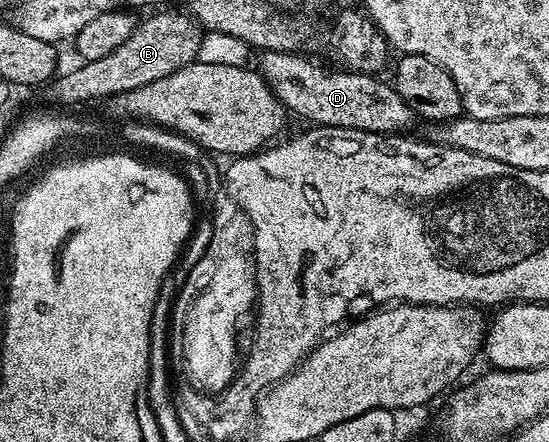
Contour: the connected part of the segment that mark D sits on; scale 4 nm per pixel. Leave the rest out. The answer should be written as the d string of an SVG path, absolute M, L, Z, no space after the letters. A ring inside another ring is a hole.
M260 51L258 57L260 57L258 70L265 81L272 86L272 92L280 98L281 103L291 114L293 111L294 114L309 119L307 121L309 124L322 127L349 127L359 131L373 131L379 135L395 135L407 132L409 130L407 127L414 122L410 105L402 101L395 86L391 82L383 83L376 75L362 75L358 71L347 69L331 71L330 68L315 63L312 60L315 58L295 51Z

